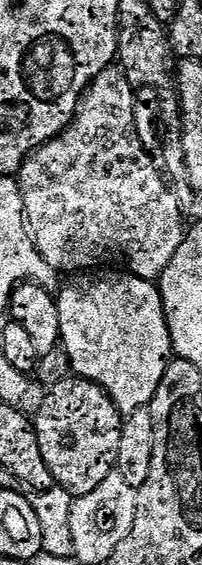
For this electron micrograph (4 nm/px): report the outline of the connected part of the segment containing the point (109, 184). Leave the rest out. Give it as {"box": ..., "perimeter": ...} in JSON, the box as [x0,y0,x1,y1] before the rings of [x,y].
{"box":[18,66,186,280],"perimeter":[[[116,66],[108,67],[100,73],[96,79],[93,79],[92,85],[81,99],[81,103],[74,116],[74,120],[82,120],[82,124],[74,124],[74,134],[76,134],[76,170],[72,166],[64,167],[60,163],[60,142],[53,140],[46,145],[40,146],[35,152],[24,161],[24,167],[18,172],[18,181],[20,191],[24,196],[24,211],[28,214],[28,229],[32,232],[32,238],[36,241],[36,247],[40,254],[47,259],[53,270],[57,272],[88,272],[101,268],[117,266],[125,271],[137,274],[140,278],[149,280],[159,280],[162,272],[170,261],[174,258],[174,253],[181,247],[182,240],[186,233],[186,225],[182,222],[181,203],[175,196],[169,181],[165,178],[161,167],[148,157],[144,156],[144,150],[139,146],[139,138],[135,136],[136,128],[134,126],[134,87],[129,84],[123,71]]]}

